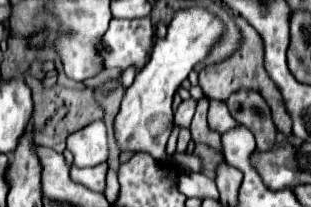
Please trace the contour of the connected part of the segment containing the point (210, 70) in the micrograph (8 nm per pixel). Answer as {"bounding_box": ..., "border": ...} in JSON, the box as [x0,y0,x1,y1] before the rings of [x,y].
{"bounding_box":[200,19,292,137],"border":[[[238,19],[238,25],[242,27],[242,35],[244,35],[244,43],[242,43],[242,49],[228,61],[220,63],[220,65],[212,65],[212,67],[206,67],[200,71],[200,87],[204,91],[206,97],[210,99],[220,99],[220,101],[226,101],[232,93],[240,91],[240,89],[246,89],[246,91],[256,91],[264,97],[264,101],[268,103],[268,107],[272,109],[272,115],[274,115],[274,123],[278,125],[278,129],[290,137],[292,135],[292,121],[290,121],[290,113],[286,113],[286,105],[282,101],[282,93],[278,91],[278,87],[274,87],[274,81],[270,81],[270,75],[266,73],[264,69],[264,41],[262,37],[258,35],[258,31],[248,25],[244,19]]]}

